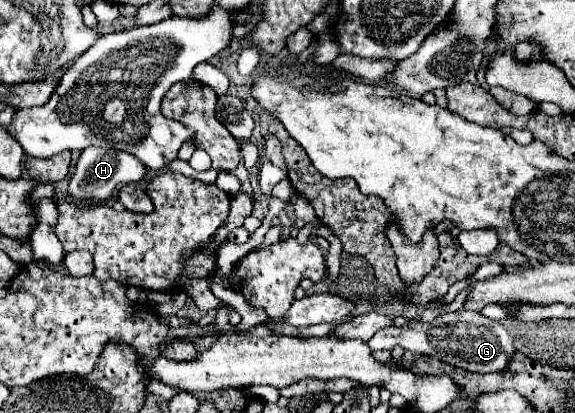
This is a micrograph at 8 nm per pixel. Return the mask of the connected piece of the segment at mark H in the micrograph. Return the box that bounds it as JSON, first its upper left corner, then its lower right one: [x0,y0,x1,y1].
[69,148,147,202]

